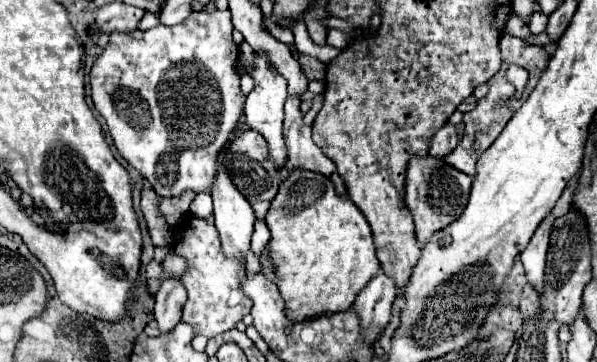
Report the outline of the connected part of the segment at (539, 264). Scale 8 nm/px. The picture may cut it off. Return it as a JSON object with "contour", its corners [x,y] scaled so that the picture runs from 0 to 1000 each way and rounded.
{"contour":[[[916,597],[903,630],[896,635],[889,669],[873,696],[873,724],[879,735],[883,779],[896,796],[896,807],[906,818],[913,790],[913,729],[916,729],[916,680],[920,680],[920,641],[923,641],[923,597]]]}

